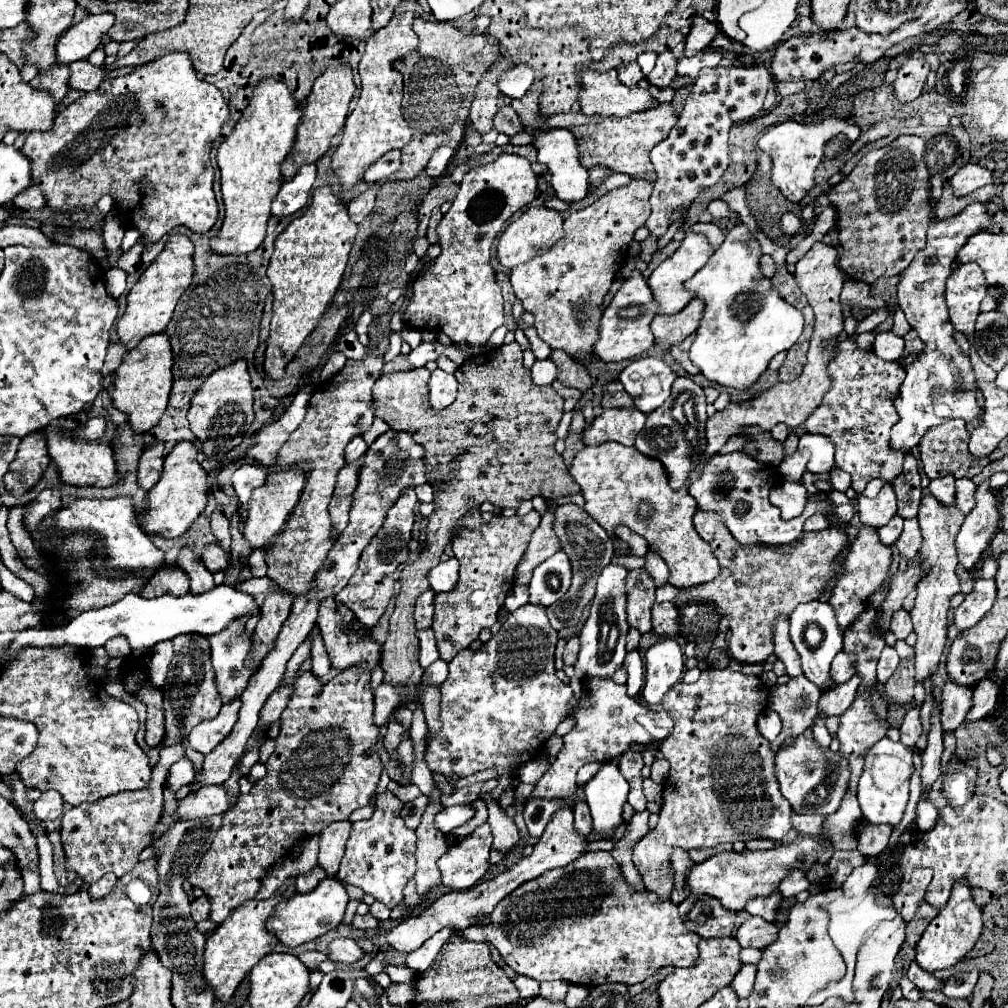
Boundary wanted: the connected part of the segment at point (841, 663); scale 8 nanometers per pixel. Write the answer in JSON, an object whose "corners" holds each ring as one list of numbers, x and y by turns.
{"corners":[[840,651,834,661,832,661,832,669,830,669,830,675,836,683,844,683,848,681,852,675,854,675,854,653,848,653,848,651]]}

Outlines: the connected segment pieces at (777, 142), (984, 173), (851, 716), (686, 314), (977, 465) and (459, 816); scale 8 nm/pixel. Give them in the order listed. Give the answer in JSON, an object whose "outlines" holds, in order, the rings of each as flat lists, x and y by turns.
{"outlines":[[[828,115,826,119,822,119,820,123,798,123,798,121,784,121,778,123,774,127,768,127,764,131,764,135,758,139,758,147,768,153,772,157,772,183,782,191,782,195,794,203,798,203,812,187,814,187,814,171,818,167,818,163,822,161,822,151,824,145,836,137,836,135,846,135,856,141,860,135,860,127,854,125,850,119]],[[968,163,954,173,954,177,950,179,950,185,952,185,956,197,964,197,964,195,972,193,974,189,988,185,992,181,994,181,994,173,988,167]],[[858,693,854,703,840,717,840,729,836,733,840,741,840,753,848,761,848,769,850,769,848,789,852,793,856,793,856,781,864,765,862,751,878,743,884,735,886,735,886,725,880,723,878,717,872,713,864,693]],[[692,299,690,305,686,305,682,311,674,315,656,315,652,319,652,333,656,335,656,343,662,349,668,349,680,341,684,341,688,335,692,335,698,329,700,317,702,317,704,303,698,299]],[[950,419,946,423,942,423,940,427,932,427,930,433,926,433,918,445,924,473,930,479,944,477,944,475,954,475,956,479,960,479,960,477,972,479,974,475,978,475,990,463,990,459,988,457,972,457,972,453,968,453,968,437,970,437,970,433,962,419]],[[456,805,456,807,444,807,440,813,436,813,434,817,434,825,436,829,440,829,442,833,450,833,452,829,464,825,468,819,474,817,474,809,470,805]]]}

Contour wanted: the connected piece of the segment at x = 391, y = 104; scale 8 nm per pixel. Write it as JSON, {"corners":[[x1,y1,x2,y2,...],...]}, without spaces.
{"corners":[[412,11,394,15,386,27,376,31,366,41,366,53,362,55,358,65,358,73,362,79,360,99,356,109,346,119,342,141,332,155,332,169,342,183,340,199,344,205,352,201,352,191,356,183,364,177,368,167,392,149,404,149,404,145,408,145,412,137,412,129,402,115,402,73,394,69,394,63,406,53,412,53,412,49,416,49,418,45,418,37,412,31,412,21]]}

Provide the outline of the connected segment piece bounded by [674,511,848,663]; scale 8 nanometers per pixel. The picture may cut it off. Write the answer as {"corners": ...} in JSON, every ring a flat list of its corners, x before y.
{"corners":[[698,511,694,515,694,527,720,561,720,575,710,583,680,589,674,603,678,607,698,601,714,605,720,619,728,621,728,649,732,657,740,663,764,663,774,653,772,621,776,617,788,617,798,603,820,597,820,591,838,571,836,561,848,539,840,527,830,527,820,533,802,533,794,549,784,553,780,547,740,545,716,517,712,511]]}

